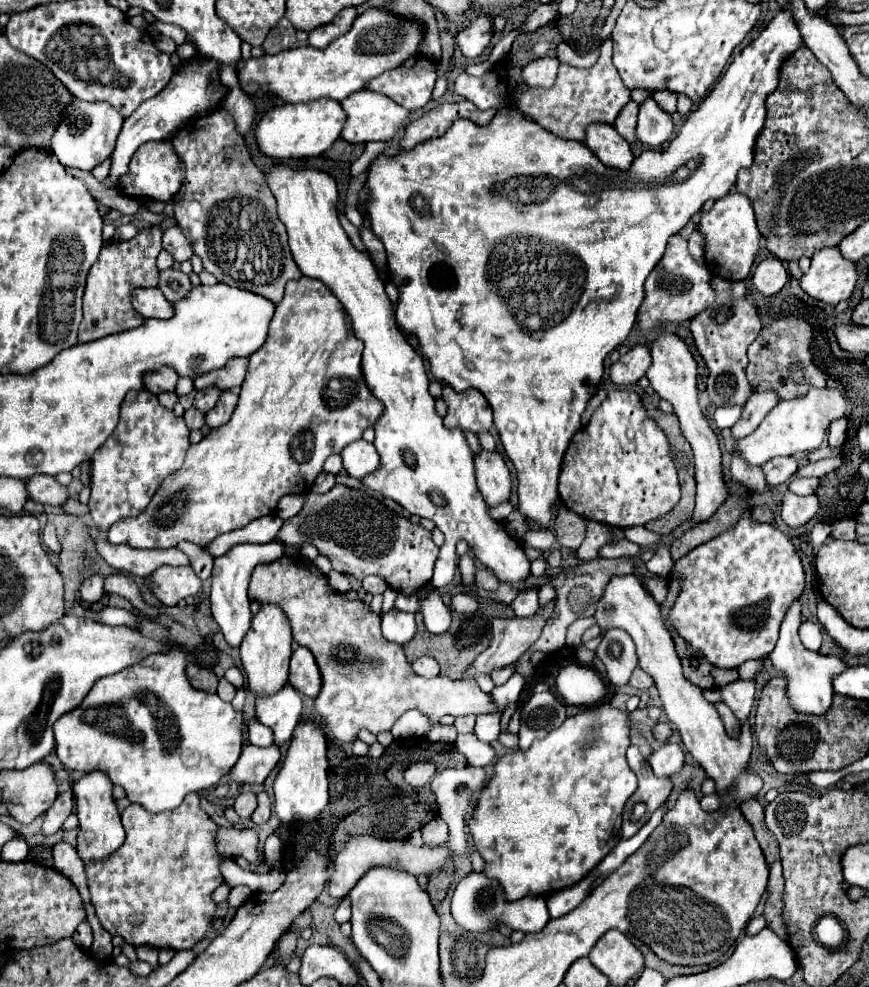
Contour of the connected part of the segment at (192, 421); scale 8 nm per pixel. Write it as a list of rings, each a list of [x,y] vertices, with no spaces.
[[[190,407],[184,411],[184,421],[190,429],[200,429],[206,425],[206,415],[200,413],[196,407]]]

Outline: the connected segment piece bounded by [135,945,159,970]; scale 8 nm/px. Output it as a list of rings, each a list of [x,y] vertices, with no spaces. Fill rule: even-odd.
[[[145,945],[137,947],[135,950],[139,960],[150,963],[154,970],[158,967],[158,949]]]

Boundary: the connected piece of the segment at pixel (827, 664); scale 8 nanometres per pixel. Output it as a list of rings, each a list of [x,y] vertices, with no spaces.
[[[794,601],[792,609],[788,611],[786,619],[782,621],[780,639],[774,647],[774,651],[770,653],[770,661],[778,671],[782,671],[782,675],[788,681],[786,693],[788,693],[788,701],[794,707],[794,711],[808,713],[808,715],[824,715],[832,703],[832,677],[836,673],[842,673],[844,669],[848,669],[848,665],[838,657],[826,657],[826,655],[804,649],[804,645],[800,643],[800,637],[798,637],[800,623],[802,623],[800,621],[800,601]]]

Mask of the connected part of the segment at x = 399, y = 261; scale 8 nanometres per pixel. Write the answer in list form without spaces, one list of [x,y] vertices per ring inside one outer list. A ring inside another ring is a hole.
[[[782,9],[776,17],[766,25],[766,29],[746,45],[730,63],[726,73],[720,77],[716,87],[708,93],[708,97],[698,105],[694,113],[690,113],[688,121],[682,125],[678,137],[672,139],[666,151],[642,151],[630,165],[628,173],[620,173],[618,169],[608,169],[594,157],[584,143],[570,141],[548,133],[544,127],[536,125],[536,121],[524,117],[514,109],[500,109],[496,117],[488,125],[474,125],[468,119],[458,119],[442,137],[430,139],[420,143],[414,151],[398,153],[394,157],[378,157],[370,171],[368,171],[368,189],[370,189],[370,203],[366,207],[366,215],[370,219],[372,231],[380,237],[386,247],[388,255],[388,275],[390,281],[398,287],[400,299],[396,305],[396,323],[402,335],[412,335],[420,343],[422,357],[430,363],[430,371],[438,381],[448,383],[456,391],[464,389],[478,389],[490,403],[494,411],[494,425],[500,433],[502,445],[506,455],[512,459],[518,471],[518,499],[520,499],[520,513],[542,525],[548,527],[552,519],[552,507],[558,499],[558,475],[560,463],[568,449],[572,435],[582,427],[580,417],[590,401],[590,397],[598,391],[600,379],[604,375],[604,359],[610,351],[624,343],[632,325],[636,323],[636,311],[644,299],[644,281],[654,269],[654,265],[662,259],[666,243],[672,235],[676,235],[688,219],[700,211],[704,201],[724,197],[736,181],[738,169],[752,165],[754,159],[754,145],[756,137],[764,125],[766,117],[766,97],[778,87],[778,71],[800,45],[802,45],[800,31],[792,21],[792,13]]]

